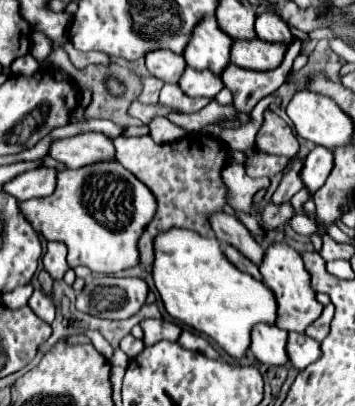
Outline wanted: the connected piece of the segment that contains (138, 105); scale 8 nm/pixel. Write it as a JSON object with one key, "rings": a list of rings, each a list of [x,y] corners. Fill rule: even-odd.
{"rings":[[[134,102],[130,106],[130,114],[140,118],[144,124],[150,124],[156,116],[168,116],[172,112],[178,112],[178,110],[172,110],[172,108],[166,108],[160,104],[142,104],[142,102]]]}

